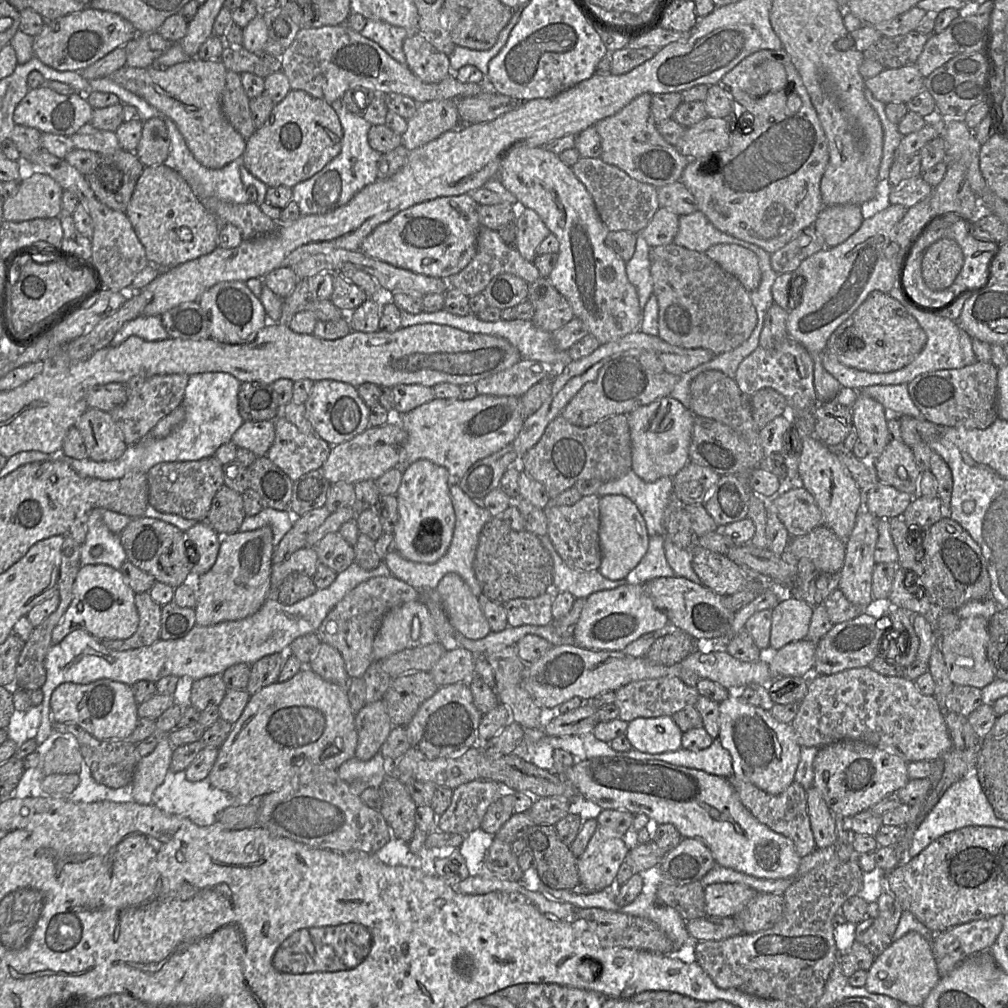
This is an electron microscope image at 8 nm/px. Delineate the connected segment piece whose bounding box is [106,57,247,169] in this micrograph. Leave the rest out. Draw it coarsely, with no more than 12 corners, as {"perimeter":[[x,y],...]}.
{"perimeter":[[192,57],[106,77],[176,124],[201,165],[247,141],[222,112],[228,69]]}

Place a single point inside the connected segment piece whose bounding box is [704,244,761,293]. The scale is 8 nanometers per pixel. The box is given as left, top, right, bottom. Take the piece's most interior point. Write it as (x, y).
(742, 263)

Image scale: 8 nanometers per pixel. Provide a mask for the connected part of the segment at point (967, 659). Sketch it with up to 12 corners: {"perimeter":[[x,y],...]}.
{"perimeter":[[961,619],[941,637],[953,685],[996,678],[987,658],[988,620]]}

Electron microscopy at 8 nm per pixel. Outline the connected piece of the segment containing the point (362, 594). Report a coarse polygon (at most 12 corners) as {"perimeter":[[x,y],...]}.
{"perimeter":[[393,575],[349,591],[317,630],[350,679],[374,662],[384,615],[419,599]]}

